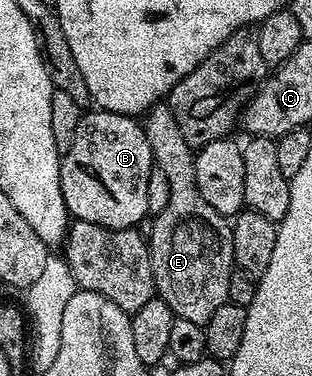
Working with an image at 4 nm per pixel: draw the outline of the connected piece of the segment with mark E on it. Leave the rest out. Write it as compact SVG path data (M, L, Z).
M166 103L152 106L145 114L144 124L148 143L154 152L155 166L160 171L164 171L164 176L168 179L168 204L165 205L164 211L153 214L149 222L151 225L150 233L148 232L148 244L154 287L157 296L162 297L164 303L168 303L175 317L188 319L188 323L196 323L205 327L208 319L212 319L213 313L223 303L230 300L228 283L236 268L232 251L234 231L227 218L220 216L212 207L208 207L204 195L200 195L200 187L196 187L196 163L194 162L196 150L185 141L184 134L180 131L180 123L176 123L173 108Z

